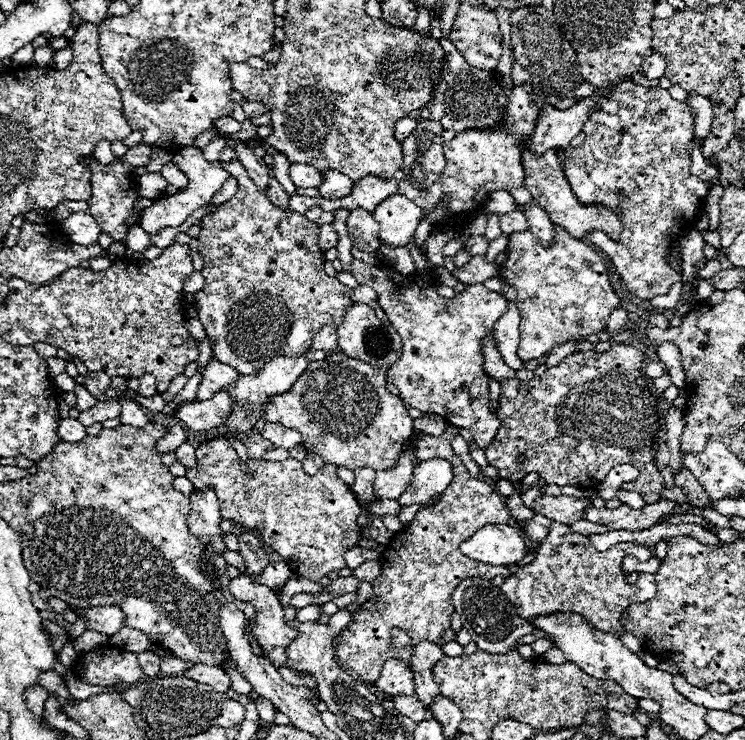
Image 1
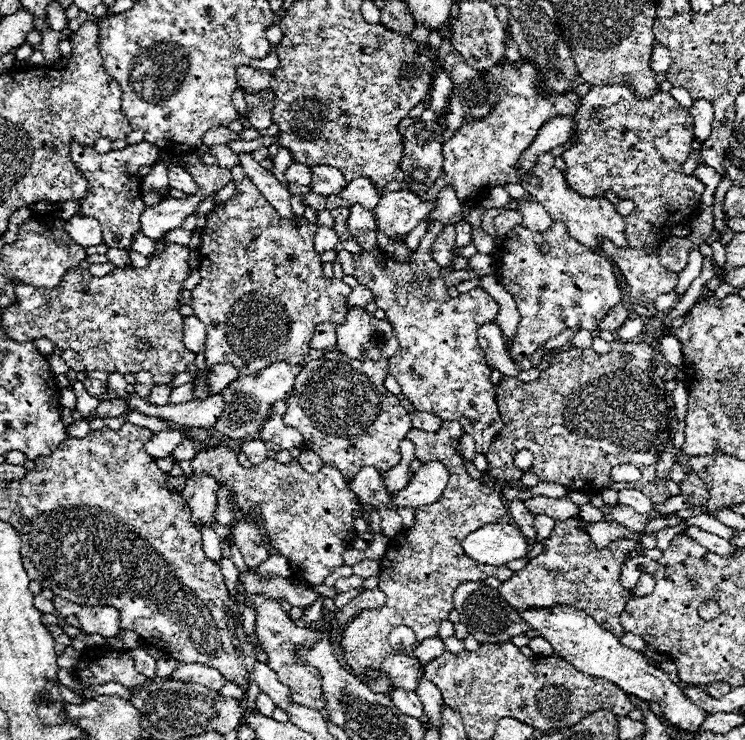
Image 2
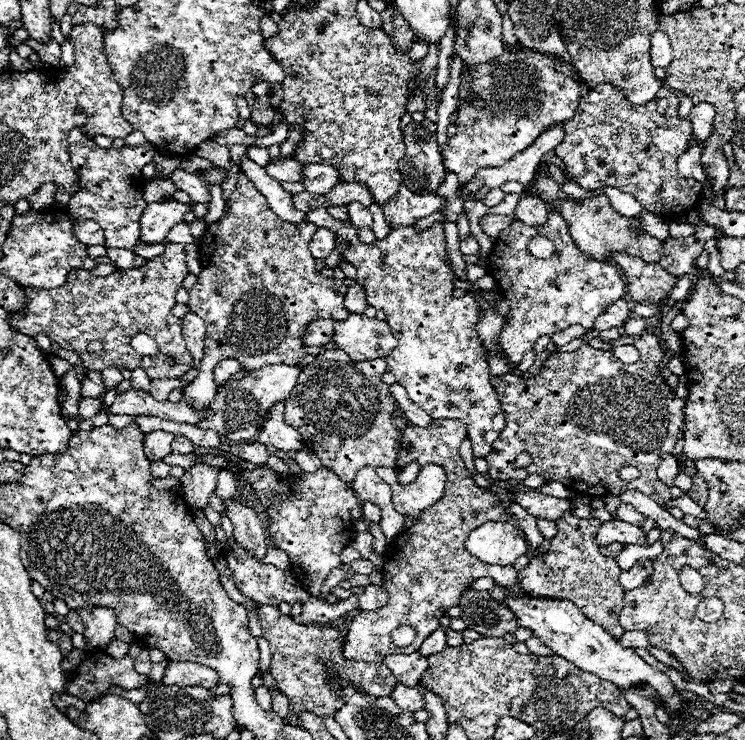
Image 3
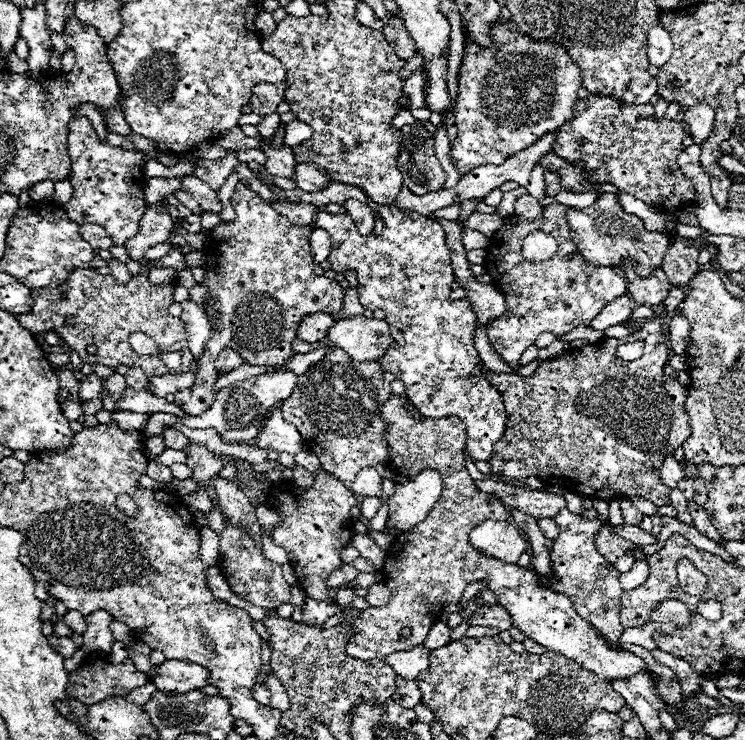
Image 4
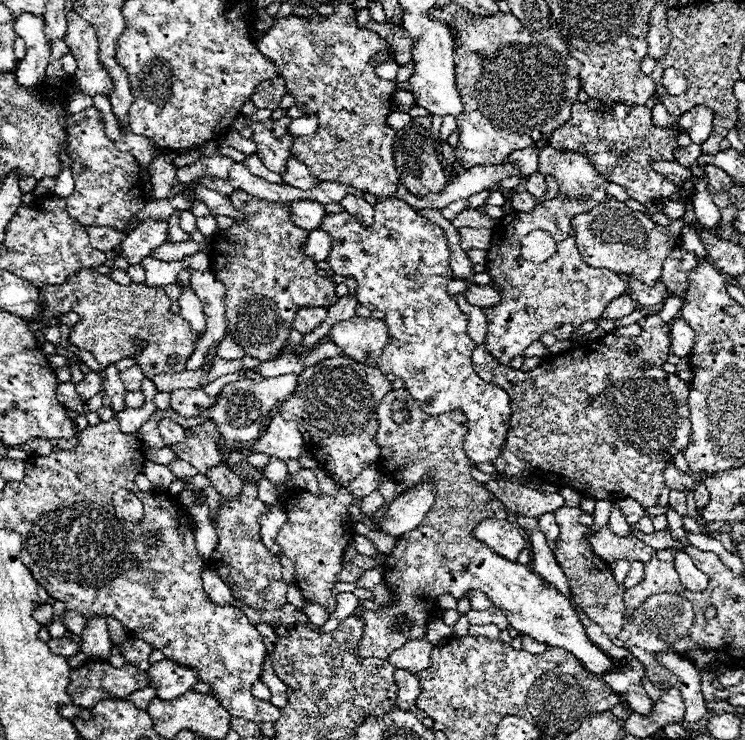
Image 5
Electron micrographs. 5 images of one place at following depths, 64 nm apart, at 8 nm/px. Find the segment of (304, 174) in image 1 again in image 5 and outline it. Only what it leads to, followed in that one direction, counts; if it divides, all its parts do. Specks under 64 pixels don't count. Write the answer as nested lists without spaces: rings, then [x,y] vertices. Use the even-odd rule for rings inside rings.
[[[238,116],[234,122],[234,128],[246,128],[246,126],[250,126],[254,130],[252,140],[258,146],[256,154],[262,160],[262,164],[266,164],[268,170],[282,174],[284,166],[286,166],[286,158],[290,154],[292,134],[286,132],[282,138],[276,138],[272,134],[276,120],[272,120],[272,118],[268,118],[264,122],[250,122],[250,120],[246,120],[246,116]]]

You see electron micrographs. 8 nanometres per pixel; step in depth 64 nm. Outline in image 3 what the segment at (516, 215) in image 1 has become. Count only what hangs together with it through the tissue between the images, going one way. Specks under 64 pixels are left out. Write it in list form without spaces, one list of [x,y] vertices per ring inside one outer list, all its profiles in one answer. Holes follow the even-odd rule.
[[[486,214],[482,216],[480,220],[480,226],[482,226],[482,232],[496,238],[500,234],[500,230],[504,230],[506,226],[510,226],[516,218],[514,216],[500,216],[500,214]]]

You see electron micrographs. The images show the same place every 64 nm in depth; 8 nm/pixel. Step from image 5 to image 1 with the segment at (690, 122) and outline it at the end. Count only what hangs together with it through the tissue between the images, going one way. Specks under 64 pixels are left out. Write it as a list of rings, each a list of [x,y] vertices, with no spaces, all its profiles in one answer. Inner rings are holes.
[[[690,94],[688,106],[692,108],[692,114],[694,114],[694,132],[696,132],[696,138],[702,138],[702,140],[708,138],[710,126],[712,126],[712,118],[714,118],[712,102],[708,98],[704,98],[704,96]]]

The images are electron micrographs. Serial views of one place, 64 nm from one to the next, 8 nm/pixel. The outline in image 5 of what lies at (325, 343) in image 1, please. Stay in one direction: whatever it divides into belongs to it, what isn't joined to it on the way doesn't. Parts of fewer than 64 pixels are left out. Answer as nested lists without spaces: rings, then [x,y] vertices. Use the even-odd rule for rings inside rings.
[[[298,308],[296,310],[296,316],[294,316],[294,322],[292,326],[300,332],[300,334],[306,334],[310,332],[312,328],[316,328],[324,318],[326,318],[326,308]]]

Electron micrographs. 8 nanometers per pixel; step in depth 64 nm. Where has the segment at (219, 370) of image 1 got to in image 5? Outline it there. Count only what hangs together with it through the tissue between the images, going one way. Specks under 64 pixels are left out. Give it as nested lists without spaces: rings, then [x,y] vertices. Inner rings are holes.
[[[226,332],[226,336],[222,338],[222,342],[218,344],[216,352],[218,352],[218,356],[224,358],[224,360],[234,360],[234,358],[242,358],[242,356],[244,356],[242,346],[234,342],[234,336],[232,336],[230,332]]]

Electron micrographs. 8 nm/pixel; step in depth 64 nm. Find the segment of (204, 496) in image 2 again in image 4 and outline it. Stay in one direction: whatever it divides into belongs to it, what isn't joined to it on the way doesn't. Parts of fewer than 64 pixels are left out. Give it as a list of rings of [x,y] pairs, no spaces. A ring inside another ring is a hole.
[[[190,442],[184,448],[184,452],[186,452],[186,464],[194,470],[192,478],[198,482],[206,482],[206,486],[202,488],[210,488],[212,486],[210,478],[218,474],[224,466],[222,460],[214,452],[210,452],[204,444],[196,444],[196,442]]]

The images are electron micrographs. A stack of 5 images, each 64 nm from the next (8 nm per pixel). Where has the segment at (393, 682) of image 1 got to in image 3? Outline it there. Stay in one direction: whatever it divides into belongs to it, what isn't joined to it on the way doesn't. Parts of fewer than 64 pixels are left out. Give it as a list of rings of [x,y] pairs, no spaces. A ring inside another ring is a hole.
[[[420,652],[390,654],[390,656],[386,656],[384,664],[390,666],[390,670],[396,674],[396,678],[400,682],[404,682],[406,686],[416,686],[420,682],[420,674],[428,668],[428,660],[426,660],[426,656],[420,656]]]

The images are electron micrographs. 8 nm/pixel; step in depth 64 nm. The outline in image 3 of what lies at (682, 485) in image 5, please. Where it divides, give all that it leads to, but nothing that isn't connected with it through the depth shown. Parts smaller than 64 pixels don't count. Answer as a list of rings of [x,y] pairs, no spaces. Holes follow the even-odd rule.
[[[666,456],[660,466],[658,466],[658,478],[662,482],[666,482],[666,486],[674,486],[674,478],[680,474],[680,466],[678,466],[678,460],[676,456]]]

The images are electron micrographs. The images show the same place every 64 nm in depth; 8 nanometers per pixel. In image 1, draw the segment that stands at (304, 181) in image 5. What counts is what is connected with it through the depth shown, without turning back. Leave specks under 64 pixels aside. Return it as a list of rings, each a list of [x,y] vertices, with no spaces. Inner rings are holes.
[[[322,170],[322,184],[318,186],[318,192],[324,198],[342,198],[352,192],[352,184],[354,182],[338,170]]]

